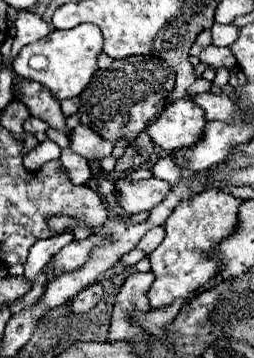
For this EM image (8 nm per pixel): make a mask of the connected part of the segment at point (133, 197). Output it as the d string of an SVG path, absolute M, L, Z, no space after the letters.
M118 178L114 180L114 188L118 192L116 202L126 214L150 212L166 198L166 192L170 192L170 186L160 178L150 180Z

